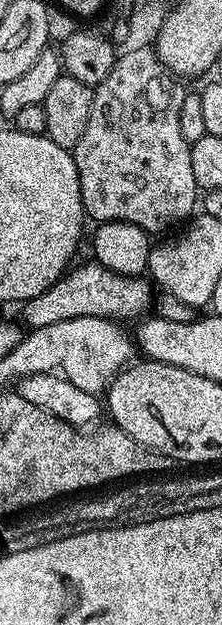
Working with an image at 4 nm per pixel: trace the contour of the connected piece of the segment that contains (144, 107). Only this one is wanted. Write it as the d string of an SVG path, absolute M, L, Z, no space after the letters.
M152 45L137 46L126 54L116 55L107 80L94 89L87 128L83 128L79 144L71 151L79 172L83 208L92 221L94 218L94 223L139 224L150 236L161 236L157 234L172 226L180 227L198 209L199 187L191 168L191 143L183 140L183 131L179 128L179 111L187 93L185 86L182 79L161 63Z

